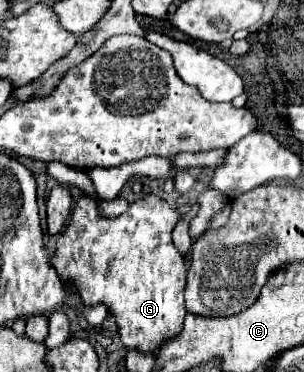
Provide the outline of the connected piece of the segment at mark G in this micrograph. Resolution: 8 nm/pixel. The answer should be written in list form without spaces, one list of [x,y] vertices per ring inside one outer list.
[[[147,194],[143,199],[129,205],[123,215],[115,219],[107,219],[99,213],[95,199],[89,195],[81,195],[71,211],[71,219],[65,231],[57,239],[57,249],[51,257],[51,267],[59,273],[59,277],[71,285],[75,285],[85,305],[105,305],[109,313],[113,313],[119,335],[125,339],[127,349],[137,349],[141,353],[153,353],[165,341],[177,337],[183,331],[185,309],[185,283],[187,283],[187,267],[185,257],[175,249],[171,241],[171,231],[179,223],[181,215],[161,198]]]

